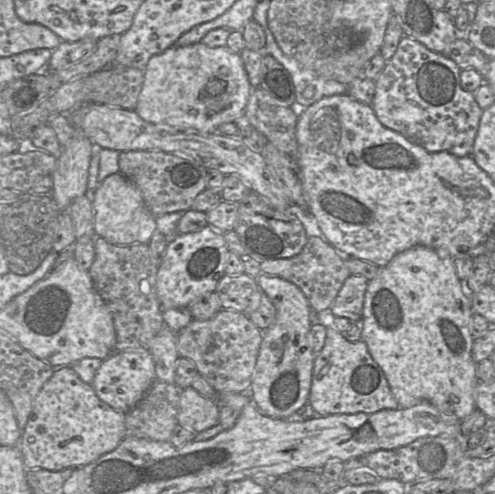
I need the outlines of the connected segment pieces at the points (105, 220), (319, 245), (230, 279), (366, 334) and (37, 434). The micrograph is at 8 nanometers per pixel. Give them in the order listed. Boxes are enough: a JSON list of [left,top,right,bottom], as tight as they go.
[[92,173,156,245],[260,236,351,313],[214,274,262,316],[361,246,479,424],[20,367,126,471]]

